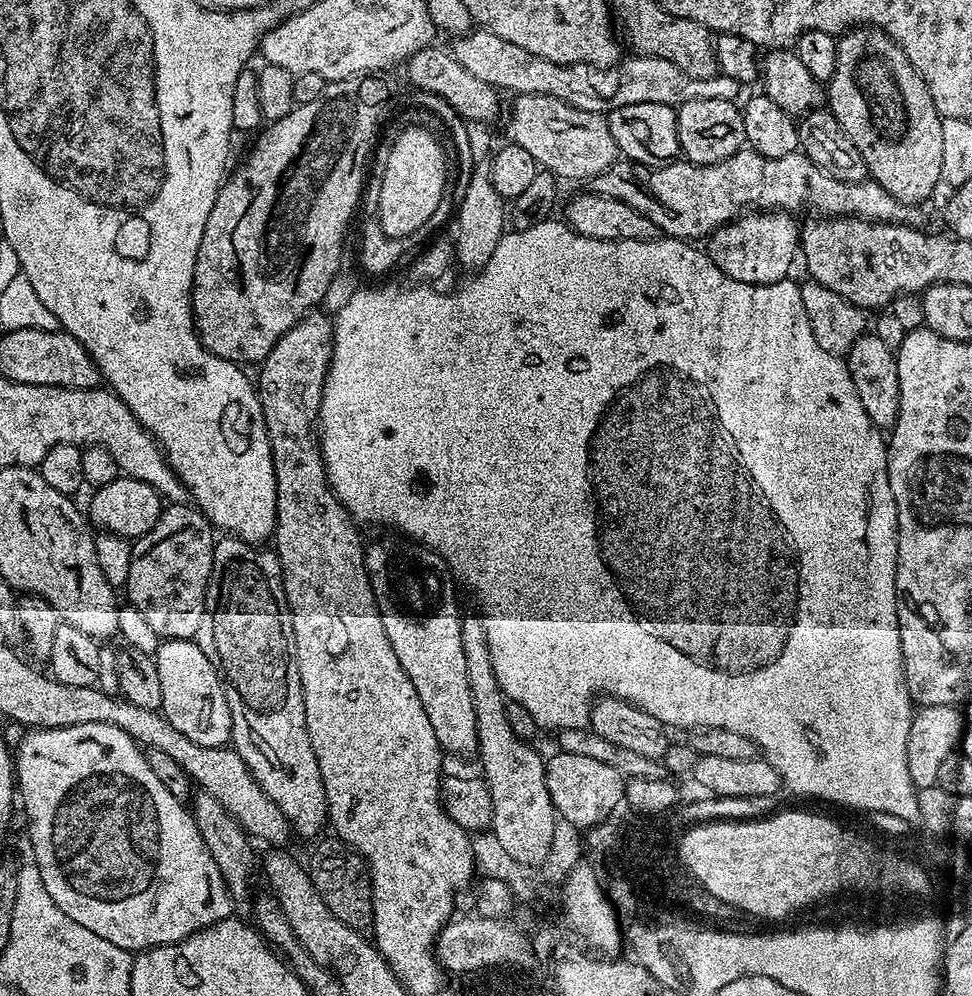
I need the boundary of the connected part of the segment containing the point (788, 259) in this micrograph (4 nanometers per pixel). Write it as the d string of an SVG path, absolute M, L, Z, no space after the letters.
M752 210L717 228L706 240L706 251L730 278L747 284L773 284L789 279L792 263L800 252L801 225L797 217L783 210Z

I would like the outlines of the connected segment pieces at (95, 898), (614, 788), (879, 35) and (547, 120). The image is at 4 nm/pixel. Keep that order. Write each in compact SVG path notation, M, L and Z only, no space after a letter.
M86 722L75 724L69 728L46 728L32 730L20 744L16 752L16 776L18 792L24 795L24 812L28 815L28 832L32 835L32 852L34 863L42 874L42 882L46 886L46 894L54 898L54 902L66 915L74 918L78 926L86 926L86 930L94 930L106 942L114 942L114 946L124 948L129 954L139 954L150 948L160 948L163 944L178 944L186 937L201 932L204 928L227 920L233 915L232 896L226 890L226 882L222 882L222 874L218 866L214 866L214 858L206 850L202 842L202 834L198 834L198 826L192 821L191 811L150 770L148 757L141 745L132 736L113 724L106 722Z
M557 751L557 756L548 756L544 773L546 774L546 790L550 794L550 802L556 808L559 819L570 822L581 830L592 829L595 824L609 819L619 804L625 803L625 776L595 758L583 757Z
M857 26L841 35L836 42L838 66L834 78L826 84L826 104L838 118L842 130L858 146L858 154L868 167L868 175L899 204L915 206L928 202L931 190L942 174L942 117L930 98L926 82L914 70L910 58L880 28Z
M517 95L512 104L512 117L508 120L508 132L511 143L522 146L522 150L530 153L530 158L536 160L541 169L548 169L559 178L565 180L591 181L593 176L602 174L615 164L618 159L618 149L614 142L614 134L610 134L607 119L599 112L578 110L566 102L553 96L522 96Z

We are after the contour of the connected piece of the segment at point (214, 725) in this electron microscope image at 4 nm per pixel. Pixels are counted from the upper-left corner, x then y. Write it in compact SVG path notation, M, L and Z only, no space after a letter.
M164 640L154 659L162 682L162 714L198 746L223 748L232 739L232 715L216 668L192 640Z

